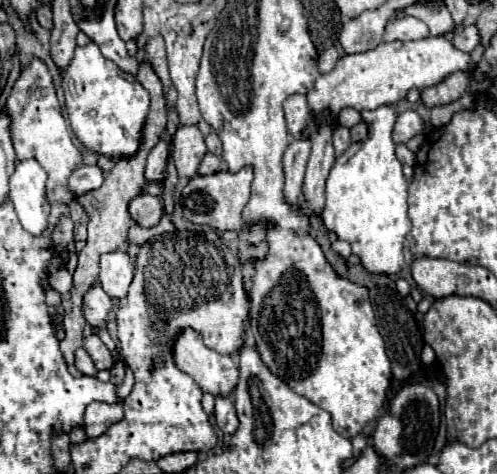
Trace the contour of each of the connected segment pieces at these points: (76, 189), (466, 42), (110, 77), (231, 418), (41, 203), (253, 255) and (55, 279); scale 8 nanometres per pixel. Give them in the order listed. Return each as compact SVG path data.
M81 166L73 172L69 180L69 190L73 194L85 194L99 188L103 182L103 170L99 166Z
M475 24L465 26L461 32L457 32L453 36L453 44L463 52L471 52L479 42L481 42L481 36L479 36L479 30Z
M89 42L83 48L79 48L79 46L75 48L75 56L63 72L63 90L65 90L65 106L67 106L71 128L85 148L91 148L105 156L113 156L115 160L137 152L137 148L141 144L141 128L145 124L145 116L149 110L149 92L139 82L125 80L121 76L121 70L117 68L117 64L113 64L109 58L105 58L101 54L101 50L97 48L97 44Z
M217 396L215 398L215 420L217 420L217 426L221 428L223 434L233 434L239 426L239 420L237 420L237 414L235 414L235 404L233 404L233 398L227 396Z
M23 160L15 164L15 172L9 180L9 198L15 206L21 226L33 236L41 236L49 228L49 208L45 198L47 172L37 160Z
M259 222L247 230L241 230L239 234L239 252L241 252L241 264L261 260L267 254L267 242L265 242L267 224Z
M59 268L57 272L53 272L53 274L49 276L49 282L51 282L51 288L53 288L53 290L57 290L59 294L65 294L65 292L69 292L71 286L73 286L73 276L71 276L65 268Z

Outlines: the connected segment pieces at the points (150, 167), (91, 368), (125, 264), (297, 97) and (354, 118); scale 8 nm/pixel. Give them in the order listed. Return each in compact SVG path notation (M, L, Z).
M159 140L153 146L153 152L147 156L147 166L145 166L145 178L147 180L165 180L165 168L167 168L167 142Z
M77 348L77 352L75 352L75 366L87 376L95 376L97 374L97 368L95 368L93 360L89 358L89 354L83 348Z
M117 250L117 252L103 254L99 264L101 264L99 282L103 290L111 298L125 298L127 288L133 280L133 272L135 272L133 258L125 250Z
M293 94L285 100L285 120L287 120L287 128L289 132L299 138L301 132L311 124L313 120L313 112L307 104L307 96L305 94Z
M343 108L343 110L337 114L337 124L339 124L339 126L345 126L345 128L351 128L351 126L359 124L361 120L363 120L361 114L359 114L357 110L353 110L353 108Z

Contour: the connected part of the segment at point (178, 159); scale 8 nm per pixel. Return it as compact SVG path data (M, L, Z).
M195 126L177 128L173 136L173 162L179 176L193 178L205 154L205 138Z

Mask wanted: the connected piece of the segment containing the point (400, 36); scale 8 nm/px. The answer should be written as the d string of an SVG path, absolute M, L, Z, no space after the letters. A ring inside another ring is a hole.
M407 16L403 18L391 18L385 26L385 34L383 40L385 42L393 42L393 40L419 40L419 38L427 38L429 30L425 24L417 22L415 24L407 24Z

